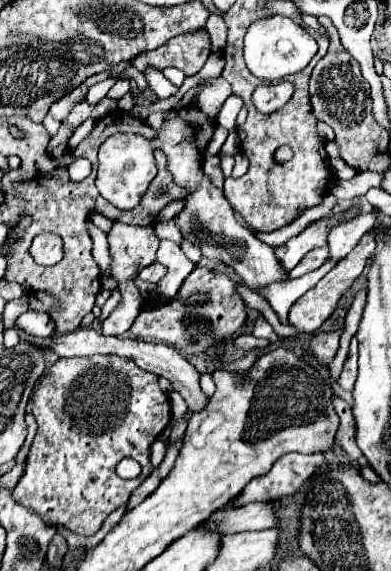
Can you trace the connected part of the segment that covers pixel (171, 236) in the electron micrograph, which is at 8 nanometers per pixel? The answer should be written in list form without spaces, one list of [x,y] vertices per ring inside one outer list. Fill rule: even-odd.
[[[173,219],[168,222],[165,222],[164,224],[157,223],[156,235],[160,240],[172,240],[175,241],[175,243],[177,244],[180,244],[182,239],[181,230],[177,227]]]

